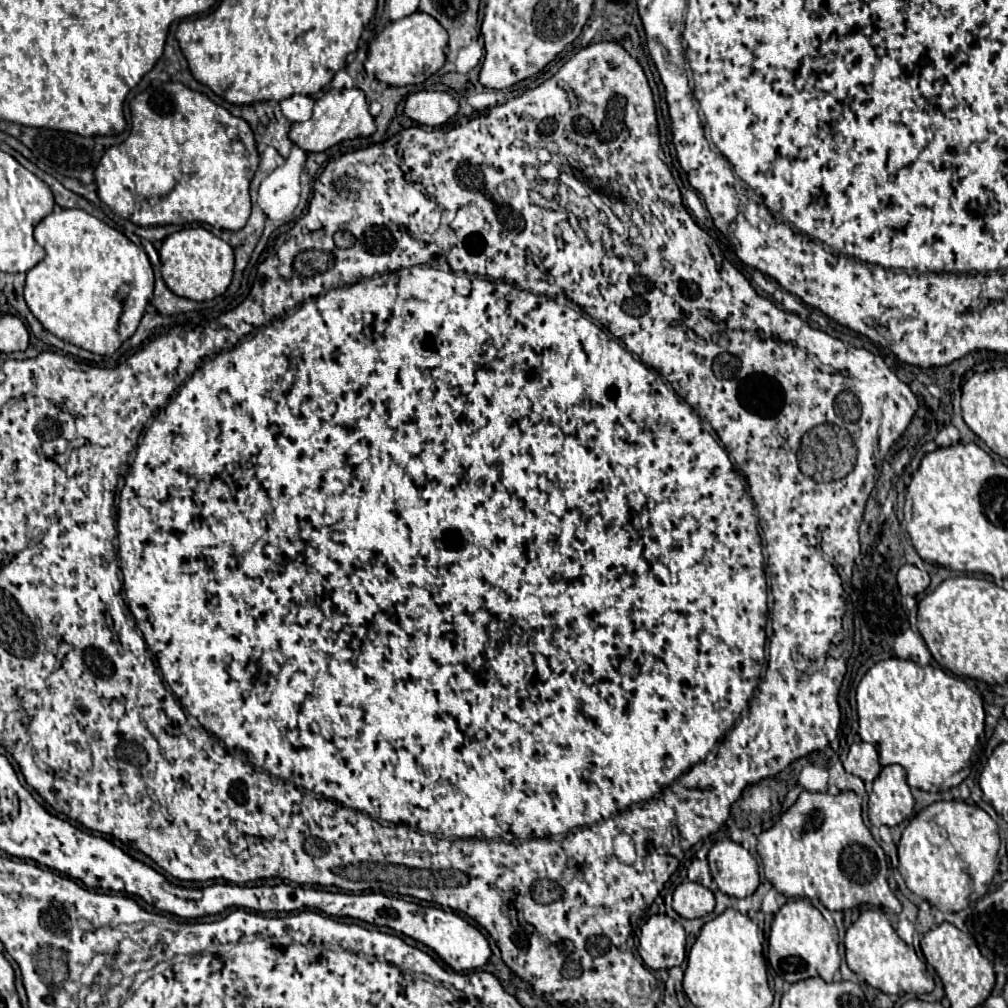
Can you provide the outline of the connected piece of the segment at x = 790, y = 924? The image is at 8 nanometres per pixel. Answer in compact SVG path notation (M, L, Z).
M808 898L788 900L774 916L770 938L768 938L768 962L774 972L786 982L800 982L812 976L820 976L832 982L834 972L840 968L838 932L834 924L824 920L818 908Z

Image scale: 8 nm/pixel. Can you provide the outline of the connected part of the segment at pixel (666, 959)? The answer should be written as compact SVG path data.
M666 914L648 918L642 926L638 952L652 970L668 970L680 966L686 956L686 932L678 920Z

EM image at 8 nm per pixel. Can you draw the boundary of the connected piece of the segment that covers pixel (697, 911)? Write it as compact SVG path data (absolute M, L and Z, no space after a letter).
M686 880L674 890L672 908L682 918L688 918L688 920L702 918L714 910L714 894L708 888L704 888L702 884Z

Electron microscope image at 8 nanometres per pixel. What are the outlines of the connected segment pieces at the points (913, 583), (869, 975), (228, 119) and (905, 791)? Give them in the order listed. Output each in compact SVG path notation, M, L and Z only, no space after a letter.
M904 564L898 570L898 588L902 594L916 596L916 594L924 592L928 588L928 584L930 584L930 576L926 570L918 570L912 564Z
M882 910L862 912L860 918L846 930L844 946L848 968L884 994L908 992L918 996L934 990L934 978L928 974L926 964L916 956L914 948L896 934Z
M168 82L154 90L140 92L130 102L130 136L104 152L96 168L100 200L118 216L138 226L166 224L208 224L222 230L240 230L250 216L248 186L260 162L252 128L246 120L232 116L200 92L192 92L180 82Z
M898 764L882 768L878 778L874 780L872 796L876 796L876 800L870 802L868 816L870 816L870 822L874 826L884 826L884 824L886 826L896 826L900 822L904 822L912 814L912 810L914 810L914 798L912 798L912 792L910 792L908 784L906 784L906 772Z

